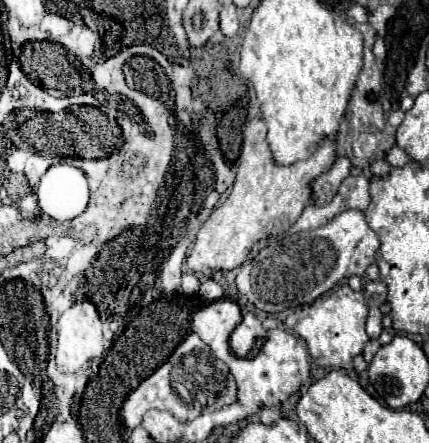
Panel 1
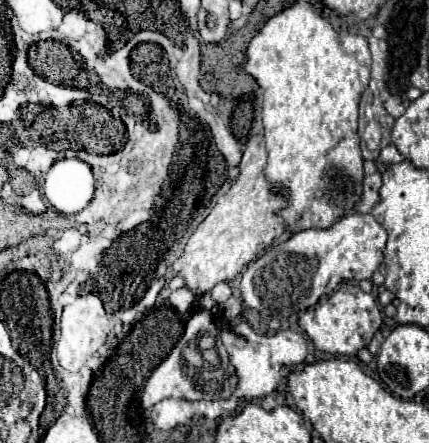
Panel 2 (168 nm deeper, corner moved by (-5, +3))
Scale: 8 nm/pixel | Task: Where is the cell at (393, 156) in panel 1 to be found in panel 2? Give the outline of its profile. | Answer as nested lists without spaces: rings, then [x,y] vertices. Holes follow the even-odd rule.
[[[390,144],[390,146],[386,146],[382,152],[380,152],[380,162],[382,164],[400,164],[404,158],[402,158],[402,154]]]

